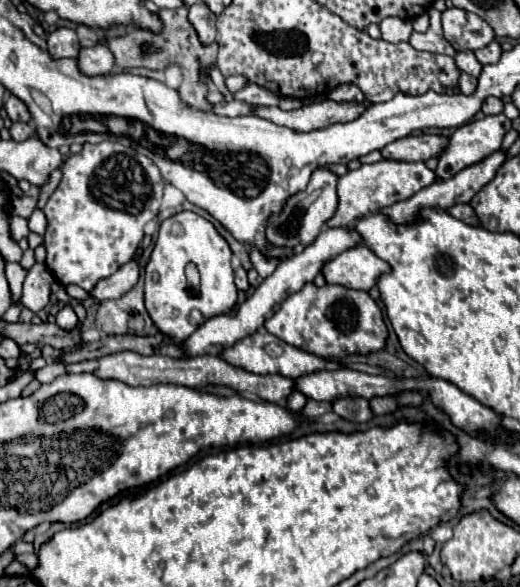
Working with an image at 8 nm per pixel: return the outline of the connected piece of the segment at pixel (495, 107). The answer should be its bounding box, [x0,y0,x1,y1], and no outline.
[482,97,504,115]

